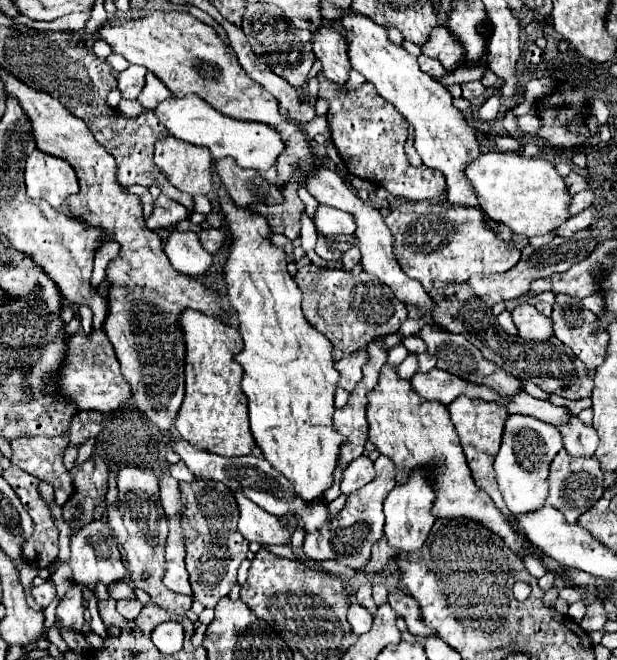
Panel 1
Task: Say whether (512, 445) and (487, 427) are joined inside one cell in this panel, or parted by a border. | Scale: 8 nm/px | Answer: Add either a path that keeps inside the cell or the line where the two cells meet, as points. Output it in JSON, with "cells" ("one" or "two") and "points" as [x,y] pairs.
{"cells":"two","points":[[510,414],[505,426],[499,453],[495,458],[494,469],[498,487],[503,495],[505,504],[510,513],[515,516]]}

